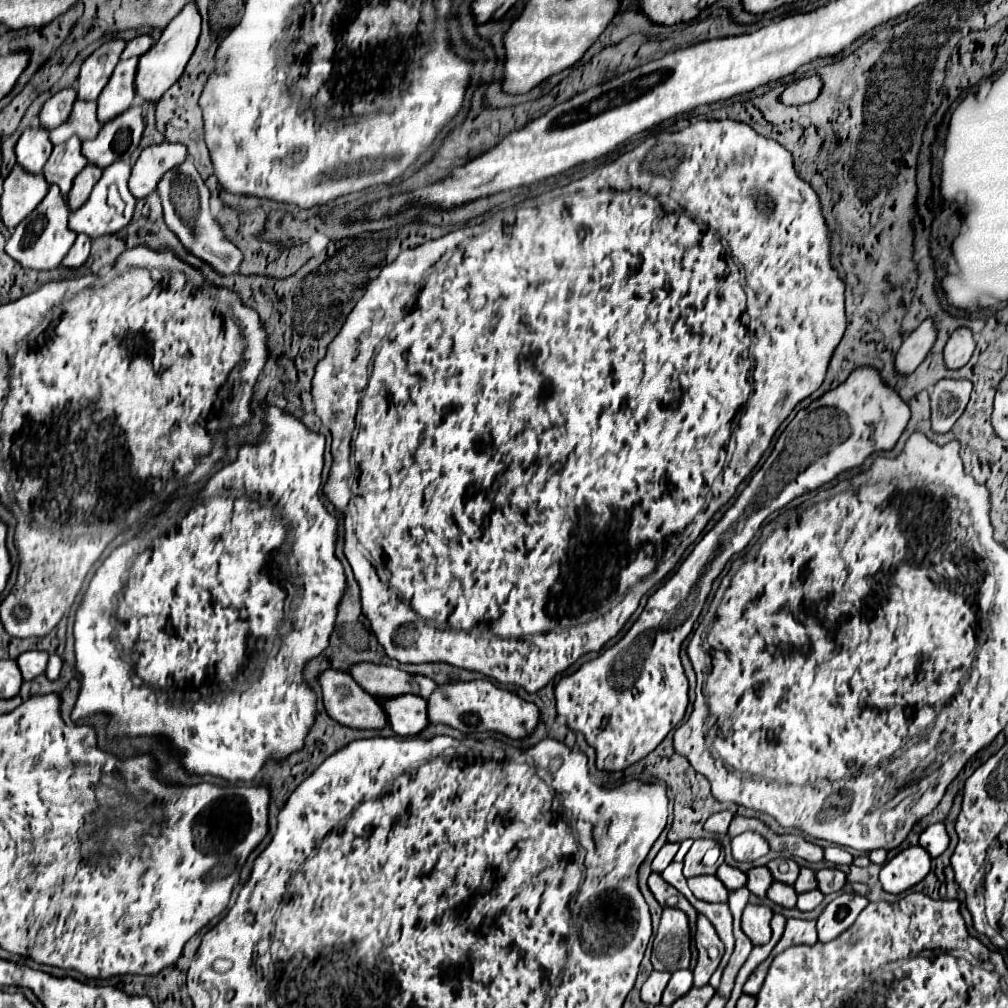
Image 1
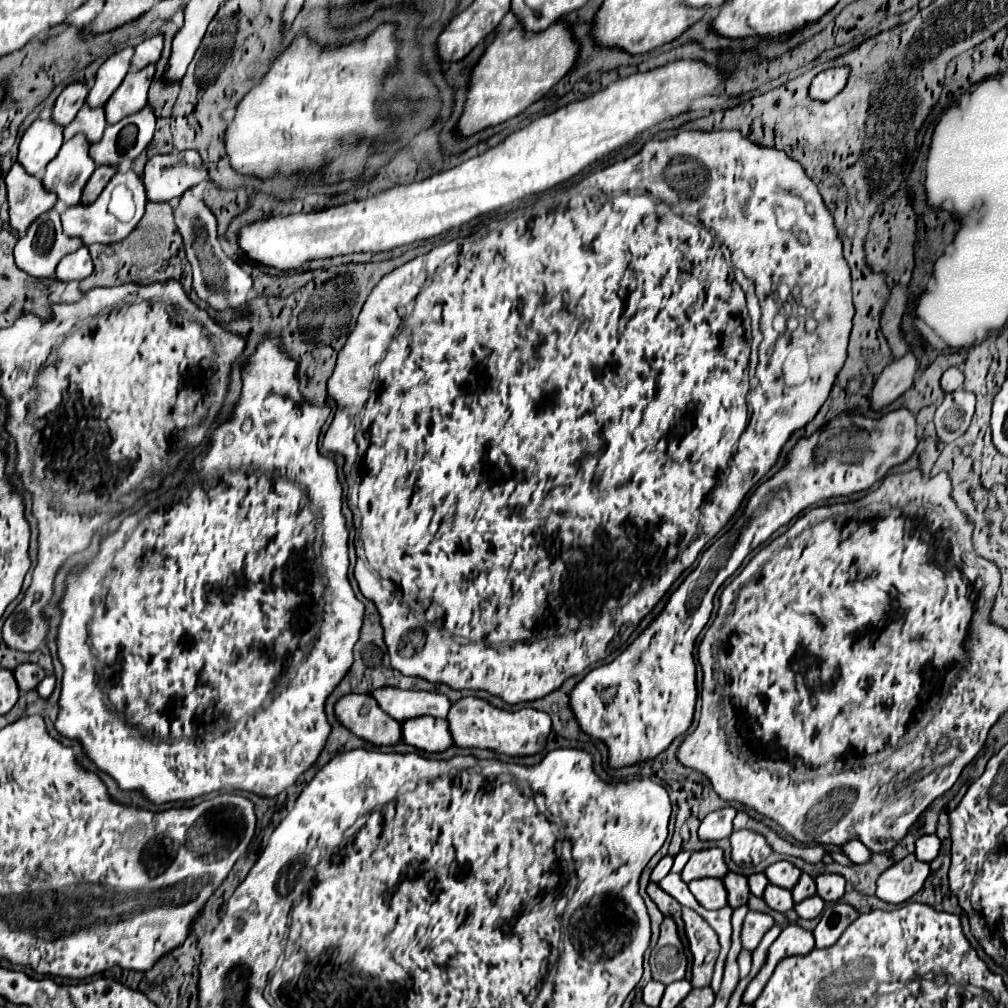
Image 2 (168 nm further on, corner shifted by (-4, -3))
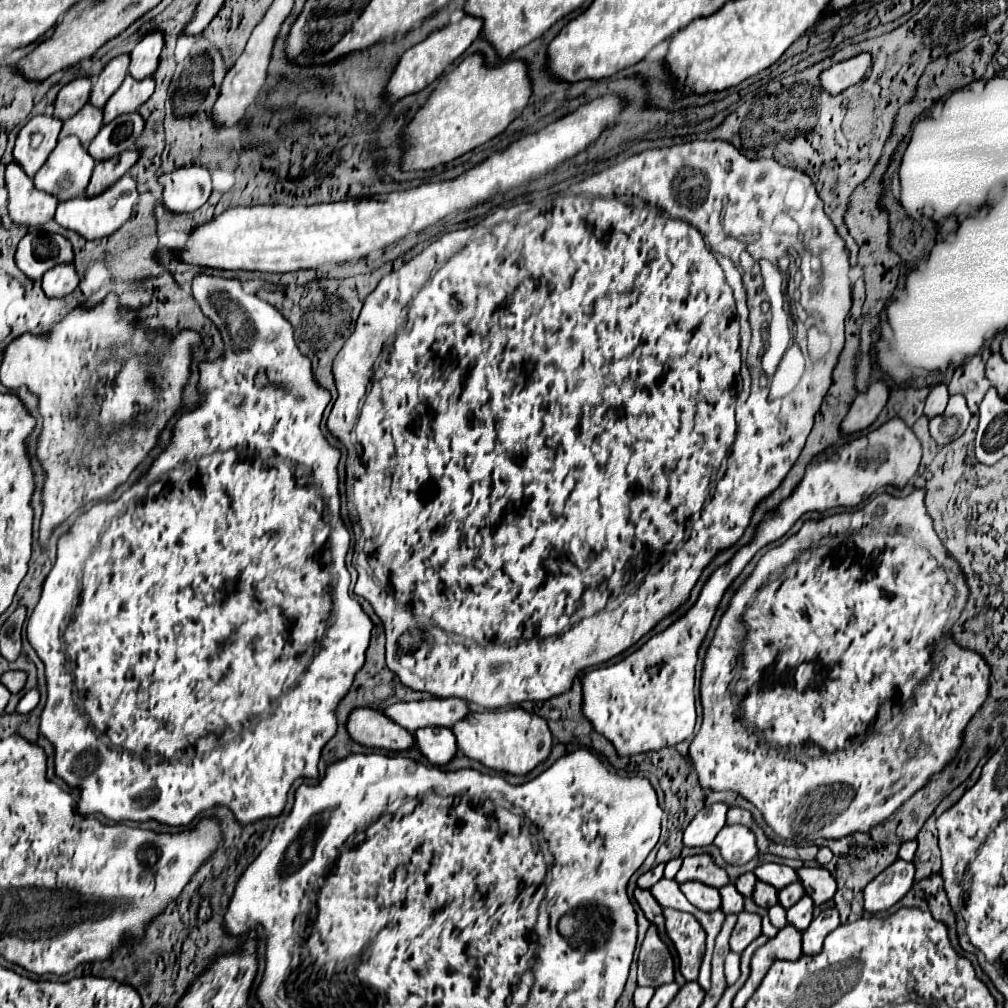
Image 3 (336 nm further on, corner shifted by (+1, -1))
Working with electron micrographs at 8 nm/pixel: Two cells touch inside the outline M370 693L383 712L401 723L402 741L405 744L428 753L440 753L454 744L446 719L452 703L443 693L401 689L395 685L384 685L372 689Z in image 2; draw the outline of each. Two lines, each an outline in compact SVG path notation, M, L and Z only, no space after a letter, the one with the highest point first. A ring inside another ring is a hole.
M384 685L372 689L370 693L381 710L399 723L425 715L446 718L452 705L450 699L443 693L401 689L395 685Z
M416 716L401 723L402 741L428 753L440 753L452 746L446 718Z

